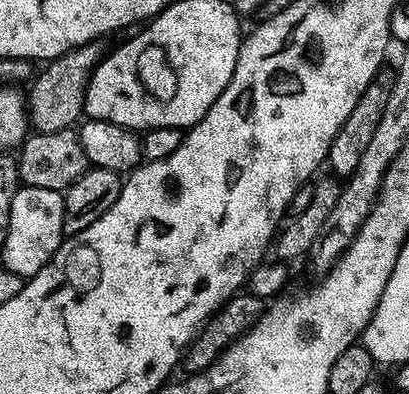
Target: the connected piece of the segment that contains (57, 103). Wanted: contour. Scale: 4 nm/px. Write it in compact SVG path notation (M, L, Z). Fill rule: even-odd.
M88 42L40 67L41 75L34 80L33 87L27 90L29 124L36 133L71 130L82 121L85 114L85 90L93 70L103 57L103 50L99 47L97 42Z

